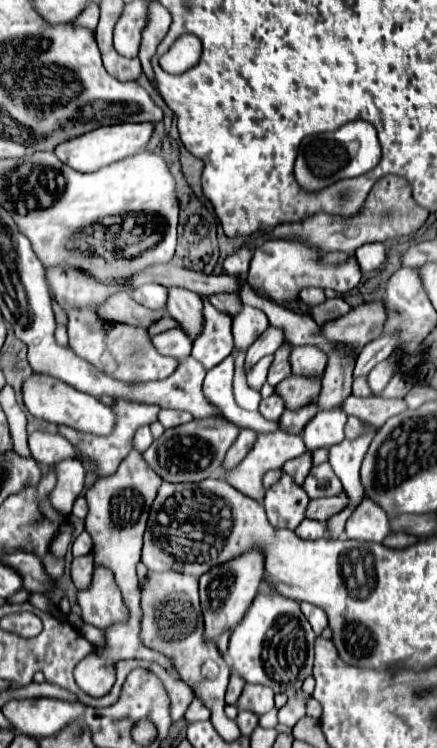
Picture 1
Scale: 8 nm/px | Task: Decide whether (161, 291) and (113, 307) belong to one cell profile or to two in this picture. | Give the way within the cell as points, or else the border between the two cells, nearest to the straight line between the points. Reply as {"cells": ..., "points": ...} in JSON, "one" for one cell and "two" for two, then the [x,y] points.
{"cells":"two","points":[[133,296],[138,304],[145,306],[147,309],[153,310],[155,312],[161,312],[163,309],[166,309]]}

